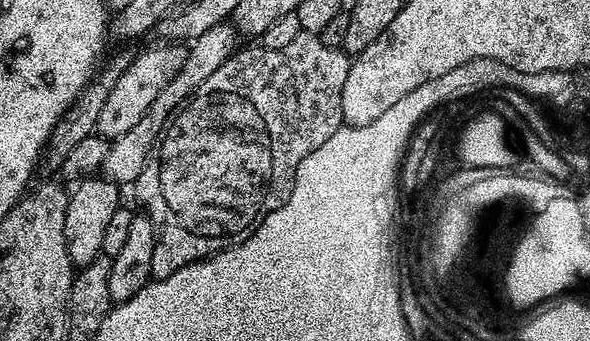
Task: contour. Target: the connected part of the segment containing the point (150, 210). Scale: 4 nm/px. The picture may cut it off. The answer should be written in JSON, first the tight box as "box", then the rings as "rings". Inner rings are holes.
{"box":[134,31,350,279],"rings":[[[300,31],[298,38],[290,42],[290,46],[282,46],[282,50],[270,50],[263,46],[256,48],[244,48],[234,51],[232,56],[219,66],[206,82],[202,82],[191,97],[175,111],[174,115],[165,125],[163,132],[159,136],[151,156],[145,164],[145,169],[134,183],[136,196],[144,203],[143,211],[150,218],[154,226],[156,241],[154,242],[154,262],[152,263],[152,275],[155,279],[170,278],[174,270],[182,270],[182,266],[190,266],[199,260],[205,260],[207,256],[213,256],[223,248],[229,248],[235,244],[240,244],[256,227],[263,225],[268,220],[268,212],[276,212],[287,205],[290,198],[290,190],[294,186],[294,174],[298,170],[298,162],[306,158],[306,154],[320,152],[321,149],[331,141],[332,137],[341,131],[344,124],[342,114],[342,86],[346,86],[346,74],[350,57],[343,48],[326,46],[319,35]]]}

